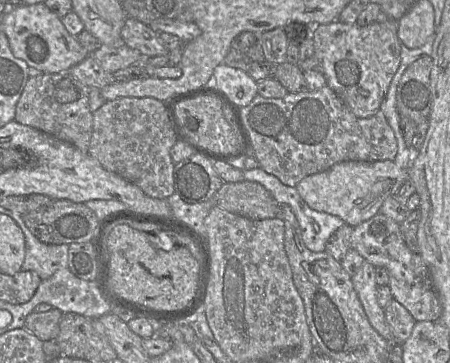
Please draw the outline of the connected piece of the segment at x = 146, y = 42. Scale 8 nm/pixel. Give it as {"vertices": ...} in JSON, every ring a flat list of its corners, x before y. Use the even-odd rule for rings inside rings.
{"vertices":[[132,17,126,19,121,37,127,46,138,50,143,57,162,56,169,52,161,42,159,33]]}

